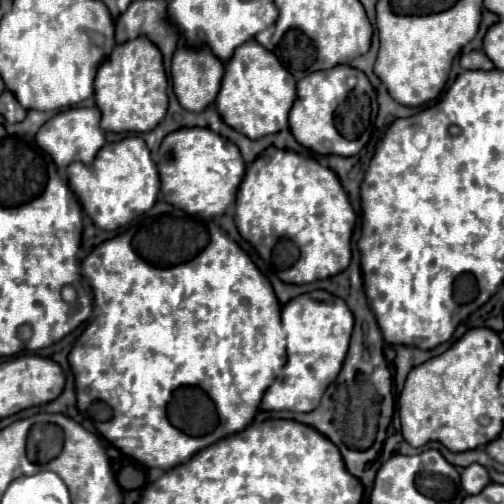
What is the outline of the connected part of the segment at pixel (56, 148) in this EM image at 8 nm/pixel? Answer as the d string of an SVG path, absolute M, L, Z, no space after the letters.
M69 108L65 112L55 114L47 120L37 132L37 146L45 150L59 170L65 170L71 162L91 162L97 150L105 144L105 134L99 126L101 112L99 108Z

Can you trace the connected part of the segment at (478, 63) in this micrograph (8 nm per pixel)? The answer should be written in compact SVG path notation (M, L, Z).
M471 50L461 56L461 68L463 70L493 70L493 62L481 52L481 50Z

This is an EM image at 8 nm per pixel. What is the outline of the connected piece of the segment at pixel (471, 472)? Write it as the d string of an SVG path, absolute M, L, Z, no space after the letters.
M471 464L471 466L463 468L461 486L467 494L479 494L489 482L491 482L491 478L481 464Z

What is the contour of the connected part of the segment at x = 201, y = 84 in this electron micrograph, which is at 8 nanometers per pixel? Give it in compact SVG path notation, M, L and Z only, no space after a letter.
M177 48L173 56L171 78L173 78L173 92L179 104L189 112L203 112L217 98L217 90L221 88L221 74L223 74L223 62L217 60L207 48L203 50Z

